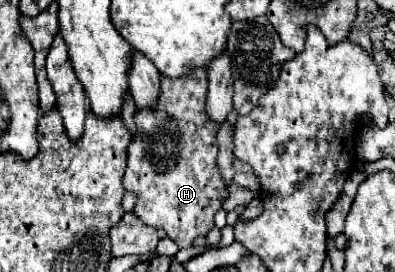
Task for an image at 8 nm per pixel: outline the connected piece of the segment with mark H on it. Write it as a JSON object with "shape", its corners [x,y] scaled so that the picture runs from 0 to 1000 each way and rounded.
{"shape":[[[501,254],[471,283],[430,290],[410,276],[410,335],[395,408],[344,408],[339,445],[349,489],[324,540],[324,614],[314,636],[319,702],[344,717],[339,783],[359,820],[390,842],[420,849],[420,864],[451,908],[481,908],[501,864],[522,864],[542,835],[542,790],[562,768],[577,724],[577,695],[562,673],[547,614],[552,570],[552,452],[532,445],[522,423],[522,254]]]}

